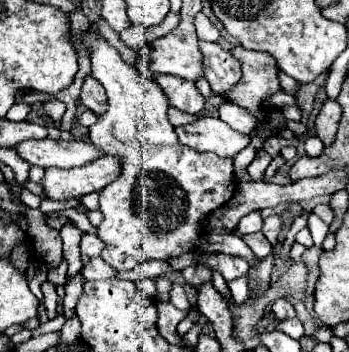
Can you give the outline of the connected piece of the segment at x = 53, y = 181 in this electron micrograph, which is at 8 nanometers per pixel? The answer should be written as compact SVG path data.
M103 155L89 165L75 169L45 169L45 179L41 181L49 199L81 199L87 193L101 191L107 183L113 183L119 177L119 157Z

